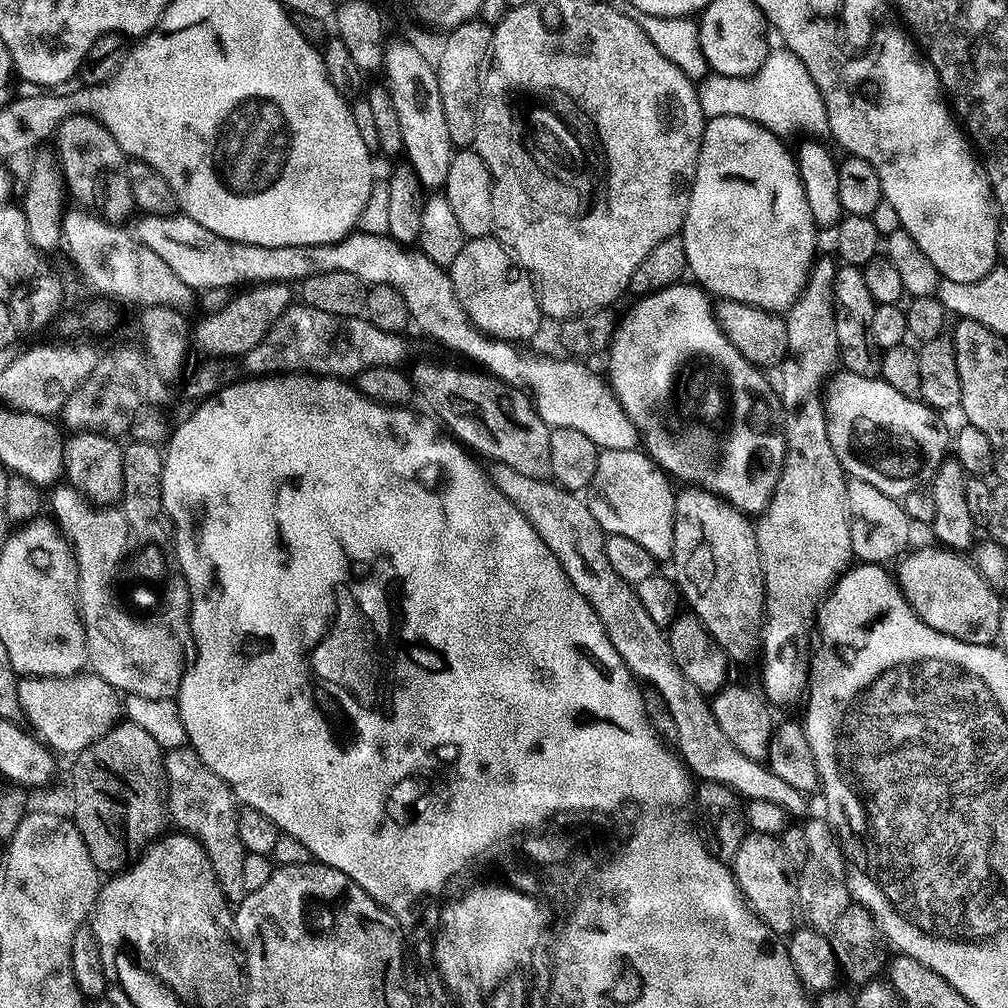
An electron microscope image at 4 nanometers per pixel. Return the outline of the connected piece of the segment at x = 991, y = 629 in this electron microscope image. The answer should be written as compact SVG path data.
M943 546L936 548L920 548L917 552L909 551L899 561L900 569L895 569L896 583L908 600L908 605L915 610L916 616L926 626L938 630L942 634L950 634L950 638L958 638L971 644L992 644L1000 635L1000 610L1002 601L996 593L997 589L983 574L976 569L975 563L968 560L967 555Z

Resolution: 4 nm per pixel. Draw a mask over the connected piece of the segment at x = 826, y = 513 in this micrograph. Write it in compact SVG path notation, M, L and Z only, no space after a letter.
M821 255L819 259L813 263L812 266L812 274L808 278L808 285L804 287L804 293L797 298L796 303L792 305L791 308L788 309L786 313L786 323L788 325L788 351L790 353L790 362L785 363L783 367L779 369L780 372L780 388L778 384L778 396L780 396L784 400L796 400L797 408L793 410L792 413L789 414L788 417L783 417L782 420L782 431L784 434L784 442L785 442L785 449L784 449L784 471L780 473L780 481L776 484L776 493L772 495L772 501L768 504L768 507L764 509L762 515L759 517L758 523L755 525L756 529L756 541L758 542L758 550L760 551L760 561L762 562L762 574L764 575L764 630L762 633L762 656L764 652L764 688L762 687L763 695L766 697L769 705L777 706L776 704L796 704L799 705L801 701L805 699L806 693L808 691L808 674L810 671L810 645L813 643L814 636L814 617L820 607L820 601L823 597L827 596L832 585L836 583L839 575L841 572L845 571L849 567L850 561L853 559L852 555L852 547L850 546L850 522L848 521L848 507L846 506L846 486L848 485L849 477L846 475L844 471L844 467L840 465L838 462L838 458L834 454L834 446L830 446L830 434L828 433L828 414L825 408L825 405L822 403L822 393L825 391L826 388L826 381L837 371L838 365L840 364L840 347L838 346L838 334L836 333L836 307L834 306L834 302L832 301L832 283L834 282L834 278L836 277L836 269L838 267L837 261L833 259L831 260L830 257Z

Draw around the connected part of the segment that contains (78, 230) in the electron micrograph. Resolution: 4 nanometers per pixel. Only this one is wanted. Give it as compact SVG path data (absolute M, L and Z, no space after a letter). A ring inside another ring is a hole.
M79 206L69 207L64 213L62 223L62 244L72 258L72 264L100 292L110 292L114 296L125 296L134 300L139 306L171 305L180 303L180 296L189 295L189 288L184 285L150 250L150 246L142 246L131 231L128 232L119 223L105 220L104 217L89 212Z

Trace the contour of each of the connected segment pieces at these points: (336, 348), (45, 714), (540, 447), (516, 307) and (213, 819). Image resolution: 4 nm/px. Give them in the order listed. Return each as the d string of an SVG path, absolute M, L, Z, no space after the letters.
M302 302L285 307L273 321L262 342L238 358L247 375L291 374L298 371L313 375L354 378L374 365L402 364L408 346L401 333L380 330L366 318L342 317L314 310Z
M88 670L75 676L26 676L17 679L16 685L23 719L28 719L27 727L56 754L79 754L86 750L122 716L121 693Z
M440 363L420 364L411 369L410 375L417 393L424 395L424 400L433 408L435 417L448 429L457 441L466 445L479 455L486 454L491 461L510 466L520 474L545 479L550 473L551 429L543 418L537 414L531 395L521 388L505 384L496 377L480 370L462 370L456 366L441 366Z
M491 235L465 239L462 254L450 266L452 285L460 304L481 332L497 340L521 342L540 328L542 313L535 283L516 262L515 256Z
M169 748L164 753L164 769L168 779L168 815L181 833L190 835L204 847L212 863L214 874L224 891L224 897L233 905L244 901L246 885L242 879L242 858L245 851L238 838L240 808L232 788L191 748Z

